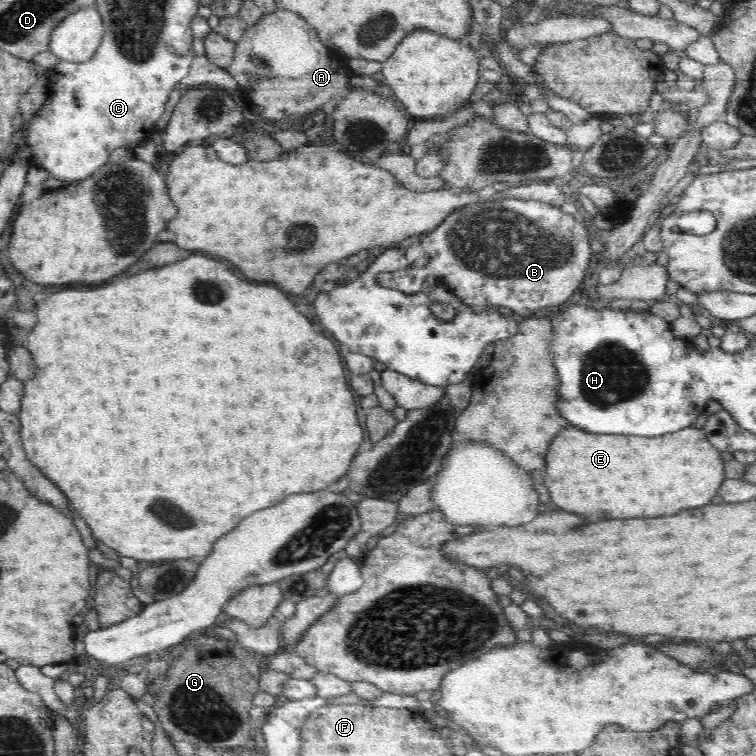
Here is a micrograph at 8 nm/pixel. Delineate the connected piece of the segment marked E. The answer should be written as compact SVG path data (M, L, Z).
M684 427L684 430L677 430L672 434L665 434L660 438L636 438L636 436L622 436L622 434L614 434L614 436L608 436L608 434L588 434L578 428L564 428L562 432L558 433L552 439L547 453L545 454L545 470L546 477L543 478L543 484L548 486L549 494L552 498L552 502L560 508L560 510L568 510L568 512L574 512L574 514L582 514L588 522L598 522L598 520L610 520L610 518L638 518L638 516L666 516L666 514L676 514L684 508L698 508L698 506L706 506L710 504L710 500L717 494L717 490L721 485L721 482L725 478L724 474L724 462L727 459L727 455L718 450L715 446L712 446L711 442L708 442L707 435L704 430L694 429L694 427Z

